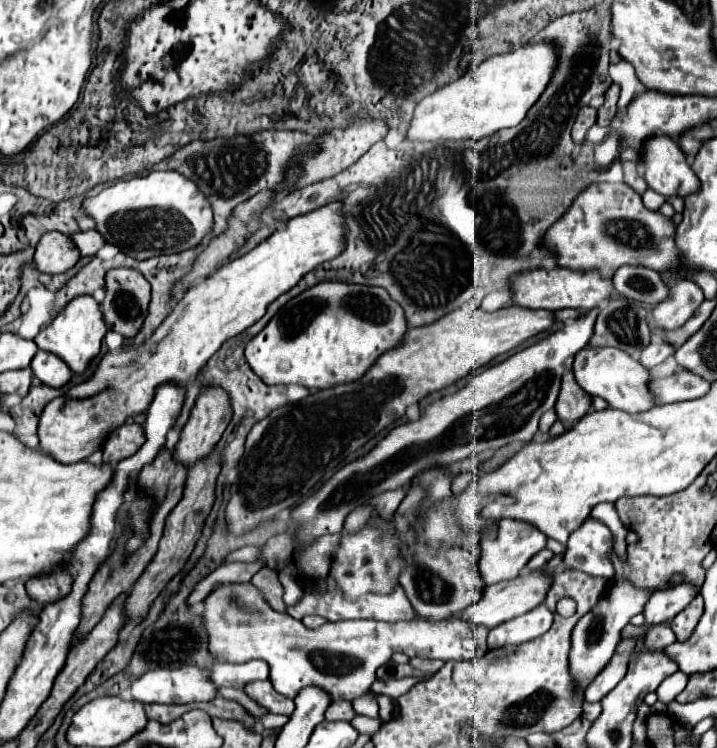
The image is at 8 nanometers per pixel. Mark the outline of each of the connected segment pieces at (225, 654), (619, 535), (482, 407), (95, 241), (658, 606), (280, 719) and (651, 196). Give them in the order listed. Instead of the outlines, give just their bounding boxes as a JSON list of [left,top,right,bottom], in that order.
[[202,582,486,700],[590,504,628,560],[292,308,598,544],[70,230,106,256],[644,584,698,624],[260,713,289,729],[642,188,666,210]]

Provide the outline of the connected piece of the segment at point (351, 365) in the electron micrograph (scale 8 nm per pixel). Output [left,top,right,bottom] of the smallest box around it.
[244,282,404,390]

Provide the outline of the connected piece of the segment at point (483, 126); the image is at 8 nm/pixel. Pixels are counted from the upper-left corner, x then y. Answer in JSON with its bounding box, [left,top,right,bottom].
[408,42,556,140]

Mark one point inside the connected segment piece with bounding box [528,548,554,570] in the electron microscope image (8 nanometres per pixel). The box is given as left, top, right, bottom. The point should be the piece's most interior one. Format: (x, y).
(538, 560)

